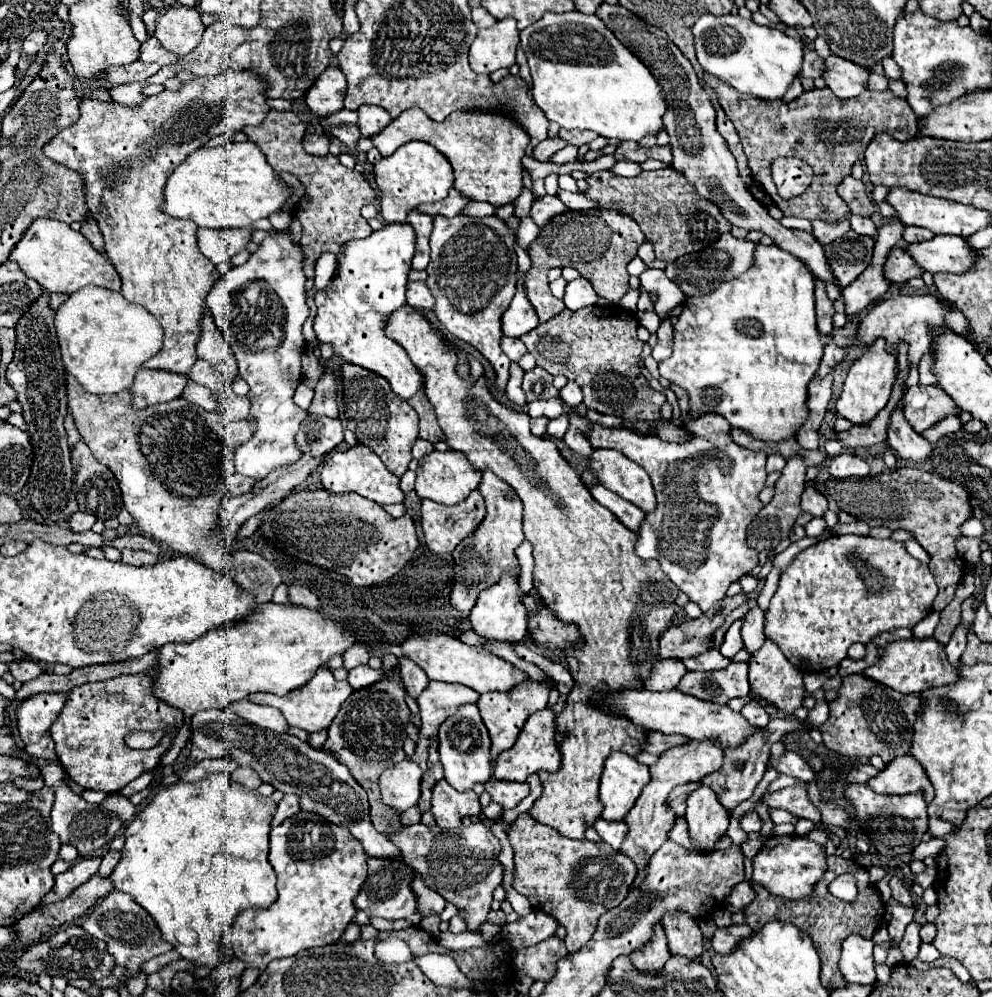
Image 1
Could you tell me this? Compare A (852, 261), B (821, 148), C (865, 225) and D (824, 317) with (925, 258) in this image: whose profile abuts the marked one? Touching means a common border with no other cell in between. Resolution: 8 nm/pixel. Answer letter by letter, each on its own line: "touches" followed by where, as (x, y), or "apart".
A: apart
B: apart
C: apart
D: apart

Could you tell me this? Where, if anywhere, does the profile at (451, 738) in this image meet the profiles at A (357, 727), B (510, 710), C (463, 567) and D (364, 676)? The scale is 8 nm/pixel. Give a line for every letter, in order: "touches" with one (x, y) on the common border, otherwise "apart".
A: apart
B: touches (487, 731)
C: apart
D: apart

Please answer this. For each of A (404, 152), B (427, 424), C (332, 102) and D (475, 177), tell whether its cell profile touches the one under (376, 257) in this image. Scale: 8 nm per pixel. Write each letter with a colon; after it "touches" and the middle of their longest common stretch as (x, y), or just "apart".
A: touches (393, 223)
B: touches (414, 395)
C: apart
D: apart

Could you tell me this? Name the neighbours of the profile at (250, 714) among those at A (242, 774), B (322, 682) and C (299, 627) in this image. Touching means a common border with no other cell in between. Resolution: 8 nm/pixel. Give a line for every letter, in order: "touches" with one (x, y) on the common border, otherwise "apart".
A: apart
B: touches (270, 706)
C: touches (235, 700)

